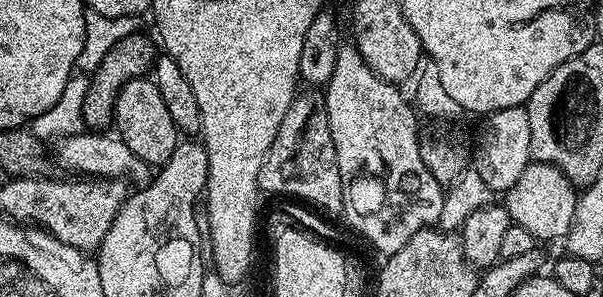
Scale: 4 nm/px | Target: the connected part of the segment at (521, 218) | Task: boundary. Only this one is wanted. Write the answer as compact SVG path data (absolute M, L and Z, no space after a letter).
M531 161L520 173L520 181L504 192L504 206L510 215L511 223L520 225L520 229L528 229L536 241L542 239L565 240L568 229L572 225L572 217L576 213L579 192L574 184L550 163Z

